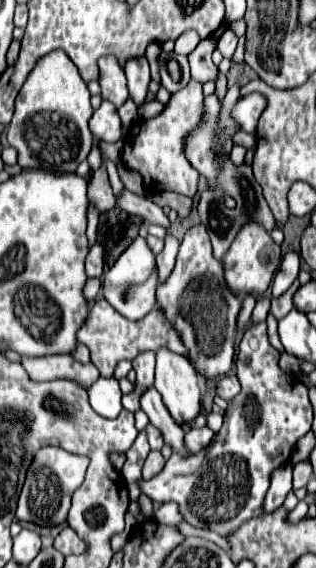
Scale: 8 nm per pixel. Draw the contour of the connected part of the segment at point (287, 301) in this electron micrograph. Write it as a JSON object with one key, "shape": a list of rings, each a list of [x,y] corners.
{"shape":[[[296,280],[294,284],[292,284],[292,288],[288,288],[280,298],[272,298],[272,308],[270,308],[270,312],[280,320],[286,312],[290,312],[292,310],[292,296],[294,296],[294,292],[298,290],[298,286],[300,286],[300,282]]]}

